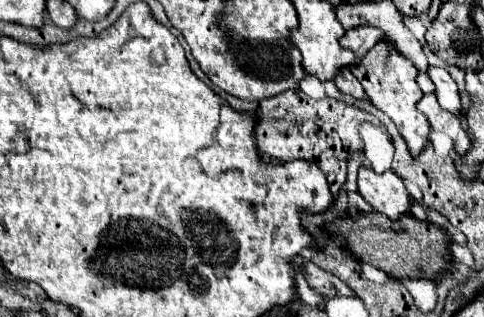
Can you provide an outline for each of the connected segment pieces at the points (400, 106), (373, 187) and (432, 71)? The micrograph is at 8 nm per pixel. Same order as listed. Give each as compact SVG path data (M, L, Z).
M382 39L378 41L362 59L358 59L352 67L352 73L358 77L362 83L366 97L376 105L380 111L384 111L398 127L400 135L406 139L410 153L416 157L428 143L430 139L430 125L428 119L416 109L416 103L422 97L422 91L416 83L418 69L412 65L410 59L406 59L398 49L392 45L392 41Z
M368 167L358 169L358 193L366 203L372 205L378 213L394 219L408 211L412 199L402 185L402 179L394 171L386 171L382 175L374 173Z
M428 67L426 75L436 85L434 95L440 103L440 107L450 111L450 113L458 113L460 111L460 97L458 97L458 87L456 87L454 79L450 77L450 73L446 69L440 69L440 67Z

